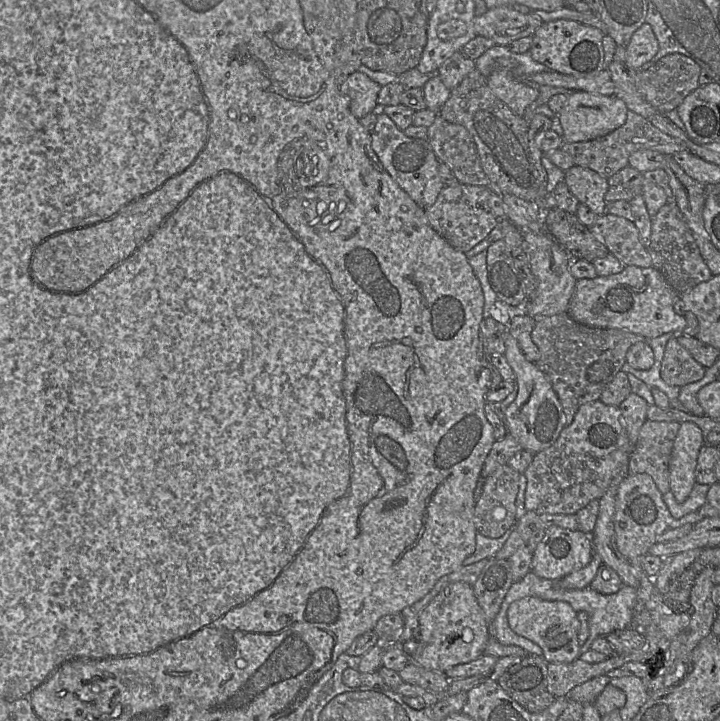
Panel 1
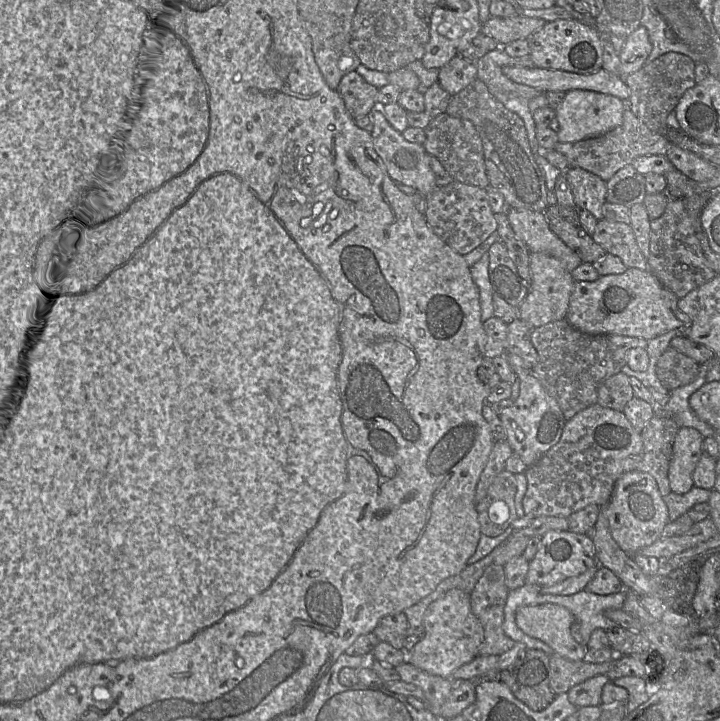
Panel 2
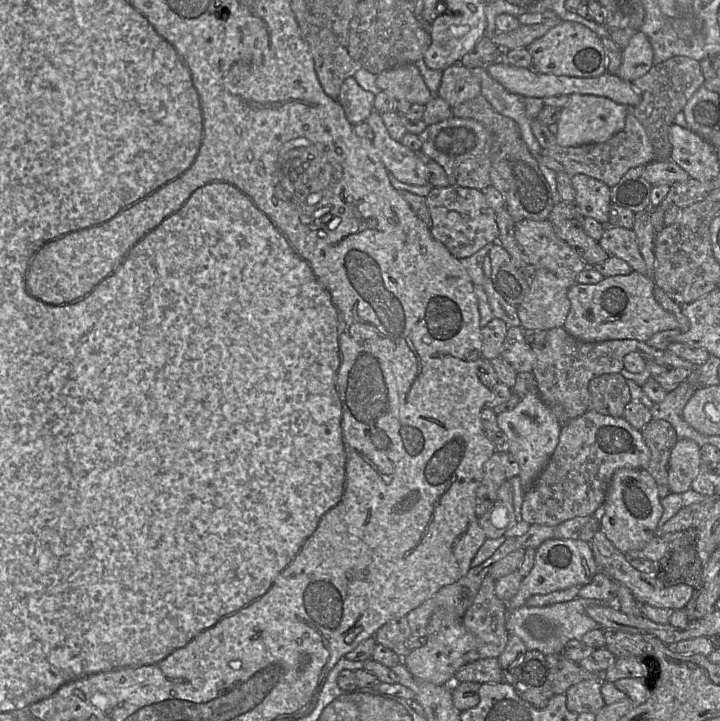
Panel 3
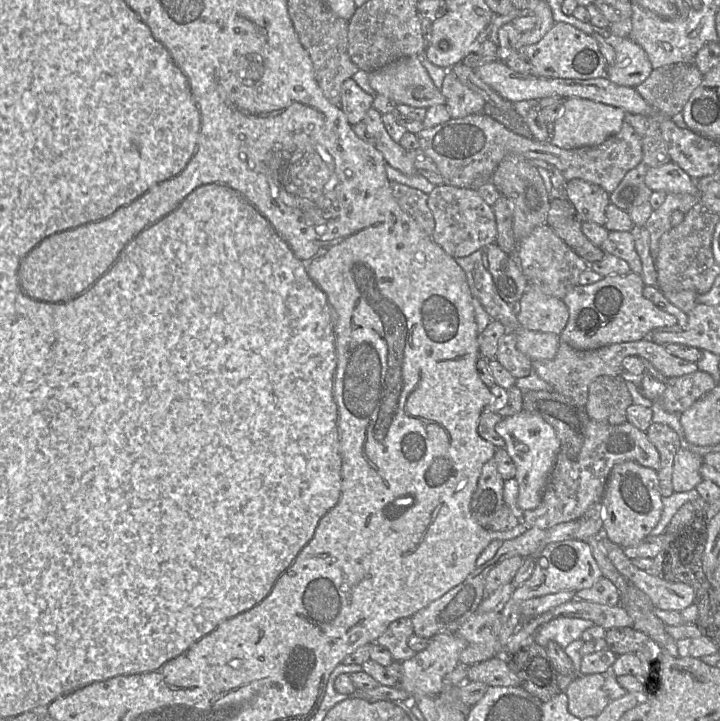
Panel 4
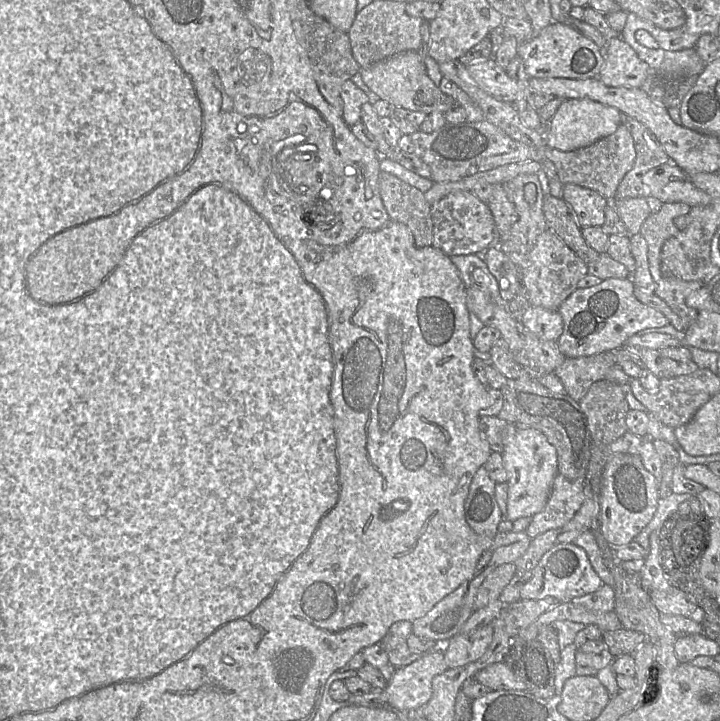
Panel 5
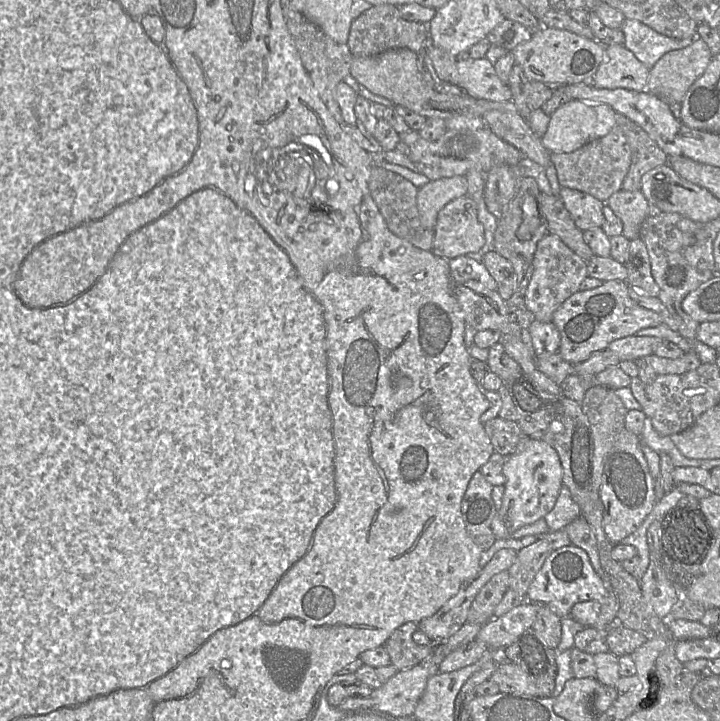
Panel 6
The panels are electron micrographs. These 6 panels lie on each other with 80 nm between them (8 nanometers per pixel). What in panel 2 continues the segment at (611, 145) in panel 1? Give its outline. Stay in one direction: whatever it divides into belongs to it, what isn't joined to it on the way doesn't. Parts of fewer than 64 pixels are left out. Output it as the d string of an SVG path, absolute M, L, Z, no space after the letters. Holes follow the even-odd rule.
M628 107L624 111L623 123L602 136L572 143L558 142L554 150L563 154L570 168L579 167L587 170L605 182L620 169L631 165L634 159L647 155L665 155L672 146L665 136L652 132Z

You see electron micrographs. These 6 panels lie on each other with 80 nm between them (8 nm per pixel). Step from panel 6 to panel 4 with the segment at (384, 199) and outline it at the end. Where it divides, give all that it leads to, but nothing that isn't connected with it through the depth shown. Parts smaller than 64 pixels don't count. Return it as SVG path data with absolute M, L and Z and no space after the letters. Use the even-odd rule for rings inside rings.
M390 182L390 187L400 208L410 215L427 235L431 236L435 222L427 204L428 194L397 182Z

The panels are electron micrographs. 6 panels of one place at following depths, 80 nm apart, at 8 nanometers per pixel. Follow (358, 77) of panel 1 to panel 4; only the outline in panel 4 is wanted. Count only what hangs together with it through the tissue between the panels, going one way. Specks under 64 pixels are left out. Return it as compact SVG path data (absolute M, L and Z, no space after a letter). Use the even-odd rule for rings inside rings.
M353 78L345 80L342 84L340 108L350 125L355 125L364 119L372 107L373 100L373 95L362 90Z

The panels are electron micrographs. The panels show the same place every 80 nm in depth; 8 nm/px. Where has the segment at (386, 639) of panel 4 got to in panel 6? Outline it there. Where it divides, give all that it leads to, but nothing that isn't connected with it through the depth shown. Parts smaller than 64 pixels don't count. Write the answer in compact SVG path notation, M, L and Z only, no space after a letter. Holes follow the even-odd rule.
M407 622L395 629L383 645L398 671L428 660L433 653L433 648L418 645L413 641L412 636L416 630L417 623Z

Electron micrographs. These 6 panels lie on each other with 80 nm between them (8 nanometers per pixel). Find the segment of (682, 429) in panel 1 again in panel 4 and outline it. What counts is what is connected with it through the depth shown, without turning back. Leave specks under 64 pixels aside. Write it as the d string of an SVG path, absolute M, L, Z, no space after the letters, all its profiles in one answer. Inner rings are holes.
M680 448L674 457L672 487L675 493L688 492L703 480L700 468L703 457Z

